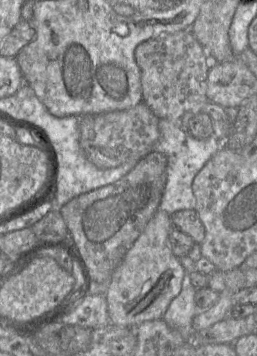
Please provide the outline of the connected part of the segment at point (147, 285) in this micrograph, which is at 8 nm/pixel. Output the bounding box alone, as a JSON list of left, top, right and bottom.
[106,208,187,328]

